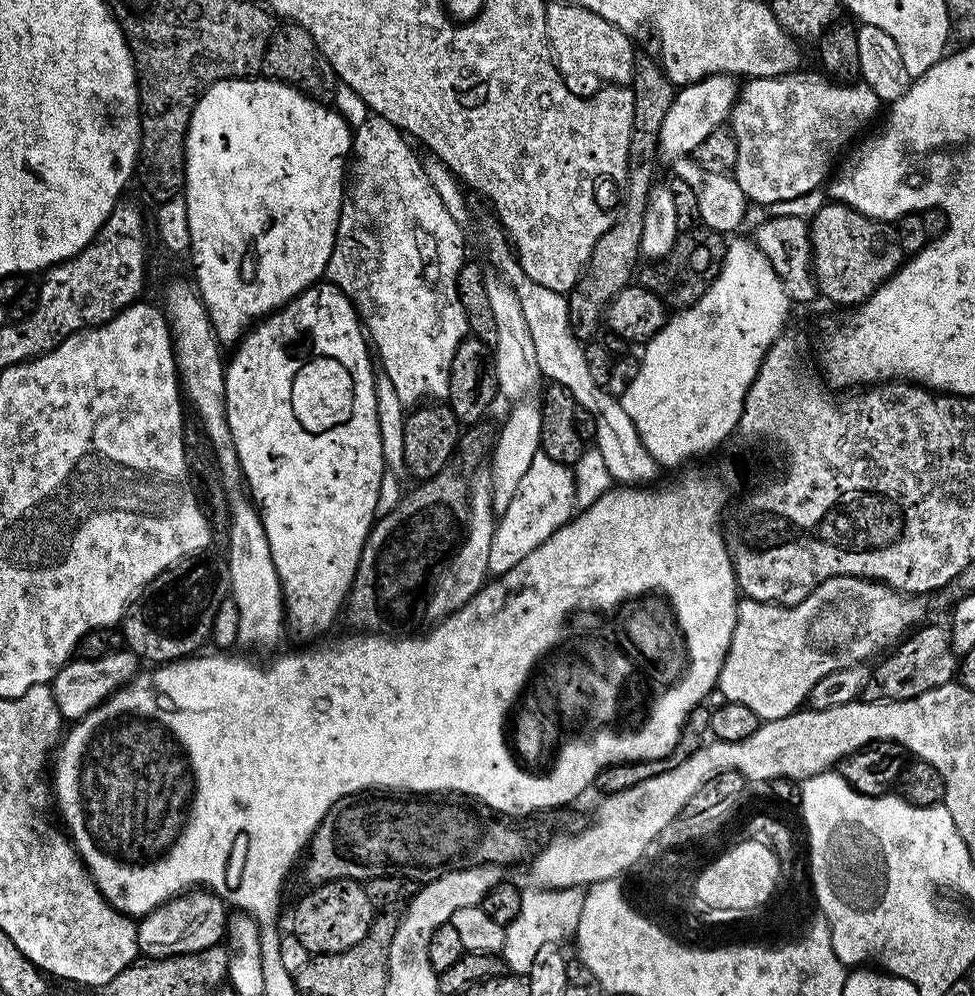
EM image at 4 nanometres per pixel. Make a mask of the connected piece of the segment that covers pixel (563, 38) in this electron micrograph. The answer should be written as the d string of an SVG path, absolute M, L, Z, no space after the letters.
M556 2L548 8L548 25L552 35L552 54L556 62L556 69L560 71L560 77L575 96L593 96L598 89L610 84L621 86L631 85L632 72L636 68L637 53L632 53L634 41L627 36L619 26L606 21L596 14L590 14L590 10L582 10L578 6L566 6L562 2Z

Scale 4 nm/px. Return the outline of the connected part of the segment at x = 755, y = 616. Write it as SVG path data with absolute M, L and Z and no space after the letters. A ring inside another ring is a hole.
M861 576L826 578L826 582L797 604L767 604L741 599L736 605L736 625L728 653L724 655L718 686L726 694L728 703L750 706L762 722L786 718L807 701L818 678L826 678L826 674L834 670L871 661L875 652L883 653L909 629L919 625L925 619L924 604L920 600L923 599L919 595L897 592L878 580L863 580Z

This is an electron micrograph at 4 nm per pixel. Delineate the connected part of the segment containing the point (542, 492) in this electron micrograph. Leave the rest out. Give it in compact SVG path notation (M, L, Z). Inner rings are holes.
M540 451L530 462L524 475L522 489L522 502L515 505L514 510L509 510L498 520L498 554L490 558L489 573L493 577L502 575L506 570L514 570L526 554L538 550L554 530L558 530L566 521L572 519L576 502L576 484L573 469L567 464L554 462L544 452Z

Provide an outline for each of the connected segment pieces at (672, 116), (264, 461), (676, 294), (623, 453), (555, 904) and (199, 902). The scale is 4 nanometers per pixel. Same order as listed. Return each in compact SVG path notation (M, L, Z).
M727 73L710 75L704 80L693 81L681 87L673 95L671 106L663 118L662 130L659 131L659 155L669 162L693 155L696 148L731 117L732 107L738 95L737 81Z
M321 282L312 285L311 288L307 288L301 296L295 296L289 304L284 305L278 312L272 313L270 316L265 316L263 320L252 325L244 334L244 339L239 341L235 345L232 360L227 361L224 370L224 381L226 382L226 418L230 422L230 430L232 431L232 437L234 438L234 446L236 447L236 453L238 454L238 462L240 463L240 476L242 480L248 483L248 488L251 499L254 501L255 507L262 513L262 519L264 521L264 529L266 530L266 542L270 542L270 554L274 558L274 570L278 570L278 578L280 579L281 586L284 587L284 610L286 613L286 624L296 636L320 636L323 637L328 627L336 620L336 615L341 615L342 609L345 607L348 594L352 590L352 583L356 577L356 567L360 565L360 555L364 549L364 543L366 538L372 532L372 525L377 519L378 511L376 507L380 504L380 483L384 480L384 472L386 473L386 465L384 462L384 455L382 454L382 434L378 434L378 410L376 409L376 399L374 398L374 382L376 381L376 372L374 367L372 368L372 362L374 366L373 357L370 355L370 344L366 339L365 329L362 327L362 321L359 316L356 315L356 307L350 302L350 298L346 298L346 294L342 294L342 290L338 290L330 283Z
M697 226L681 231L673 249L663 259L648 266L652 268L639 269L639 283L658 294L660 301L669 309L686 309L698 302L698 298L702 298L702 294L706 294L706 290L710 290L712 283L718 278L724 264L725 247L725 237L712 228Z
M493 226L488 232L488 256L497 273L516 292L520 299L522 314L526 318L526 326L530 326L530 338L534 338L534 354L538 354L538 366L541 377L545 381L560 384L576 399L582 410L590 410L596 423L596 439L594 448L601 452L611 479L620 486L648 486L658 473L656 459L642 446L642 438L638 438L638 430L634 422L630 422L630 414L621 406L619 399L602 384L596 384L590 370L586 367L584 344L570 330L568 317L568 297L563 292L546 290L546 286L538 286L522 270L520 261L503 231Z
M579 887L566 889L539 889L524 892L522 910L518 918L506 925L503 957L508 963L508 972L527 974L534 962L534 954L547 944L559 945L560 940L575 937L578 918L582 918L584 892Z
M189 890L161 904L136 925L140 952L148 958L181 956L201 952L221 943L226 936L224 904L219 895L207 890Z

